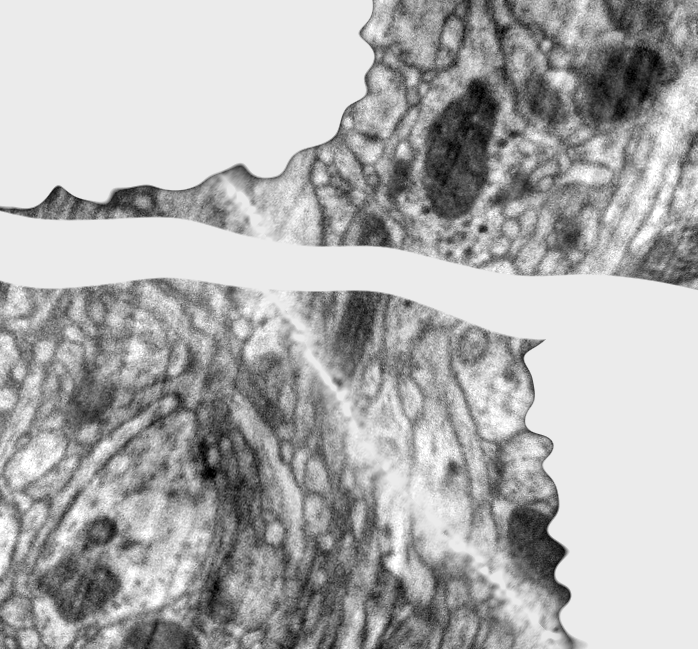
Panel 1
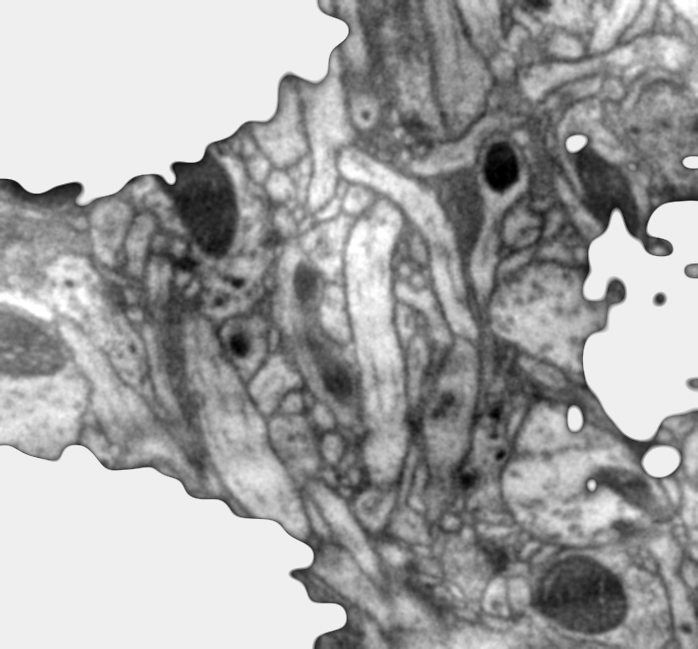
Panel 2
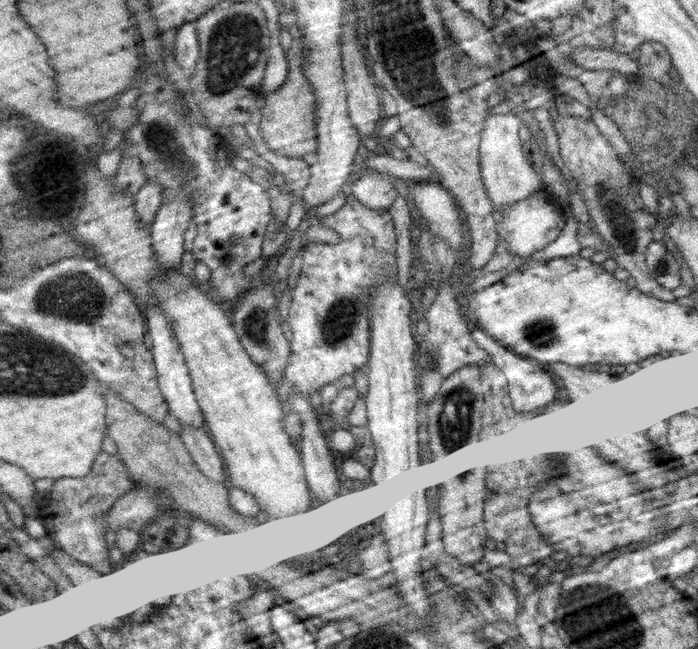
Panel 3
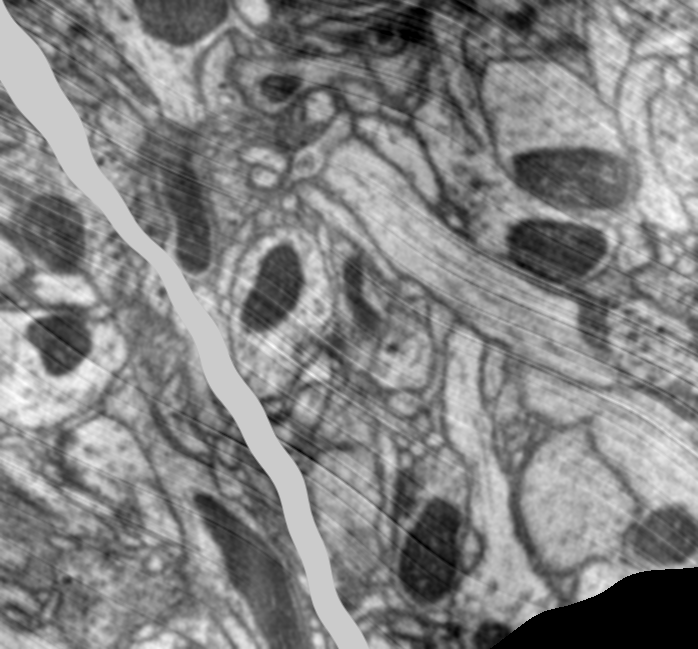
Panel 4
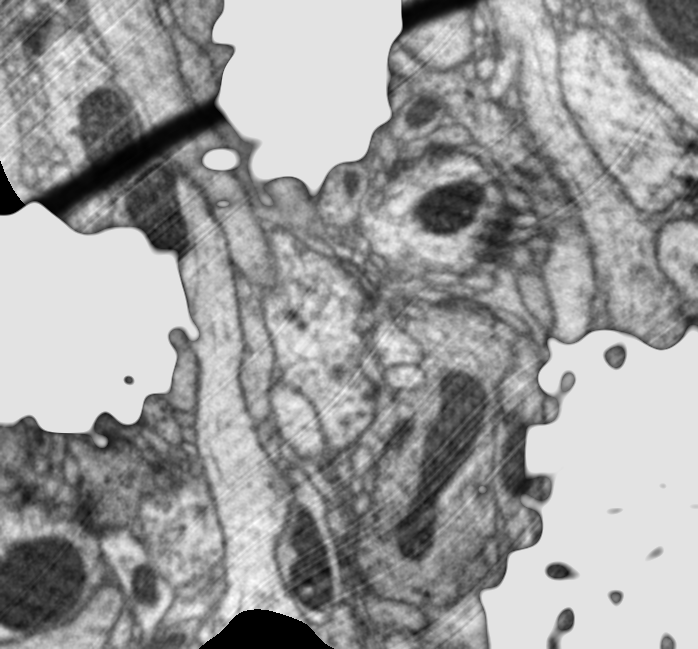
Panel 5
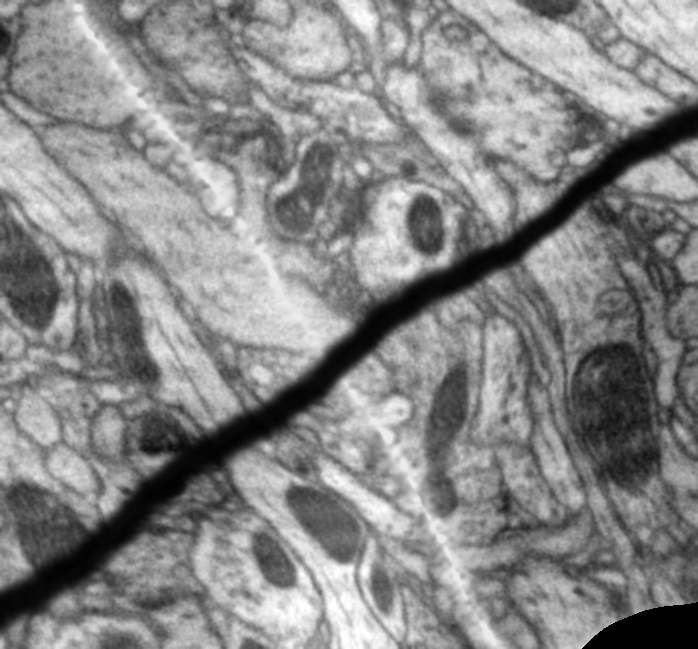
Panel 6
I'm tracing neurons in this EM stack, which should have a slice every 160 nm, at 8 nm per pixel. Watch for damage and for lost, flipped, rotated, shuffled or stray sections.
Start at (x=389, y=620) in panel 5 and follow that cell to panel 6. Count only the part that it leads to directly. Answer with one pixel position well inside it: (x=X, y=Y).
(x=469, y=559)

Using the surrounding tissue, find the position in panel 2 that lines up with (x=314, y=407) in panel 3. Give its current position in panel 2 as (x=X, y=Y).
(x=292, y=402)

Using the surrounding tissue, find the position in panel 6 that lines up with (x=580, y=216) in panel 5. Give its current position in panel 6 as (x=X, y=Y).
(x=498, y=205)

